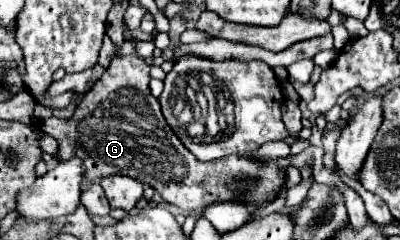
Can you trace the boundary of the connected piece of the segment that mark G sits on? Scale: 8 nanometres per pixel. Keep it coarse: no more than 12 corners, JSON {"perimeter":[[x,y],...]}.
{"perimeter":[[116,55],[70,119],[40,129],[84,183],[128,175],[166,203],[264,205],[282,167],[198,161],[142,57]]}

